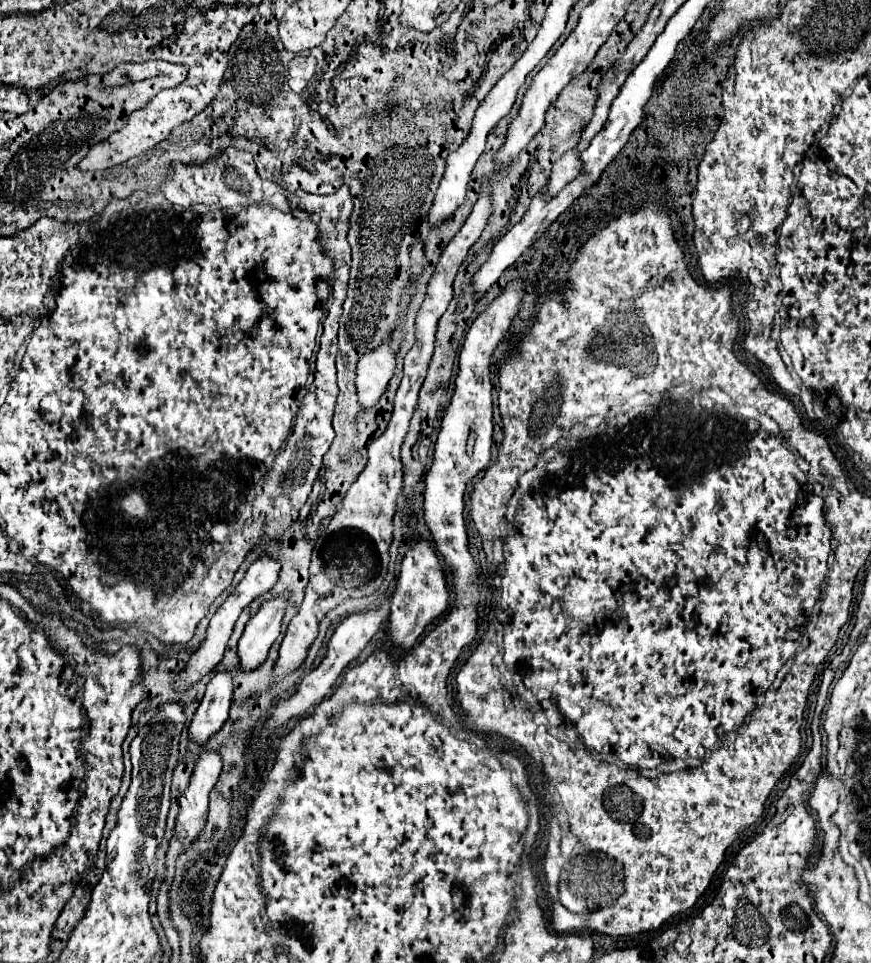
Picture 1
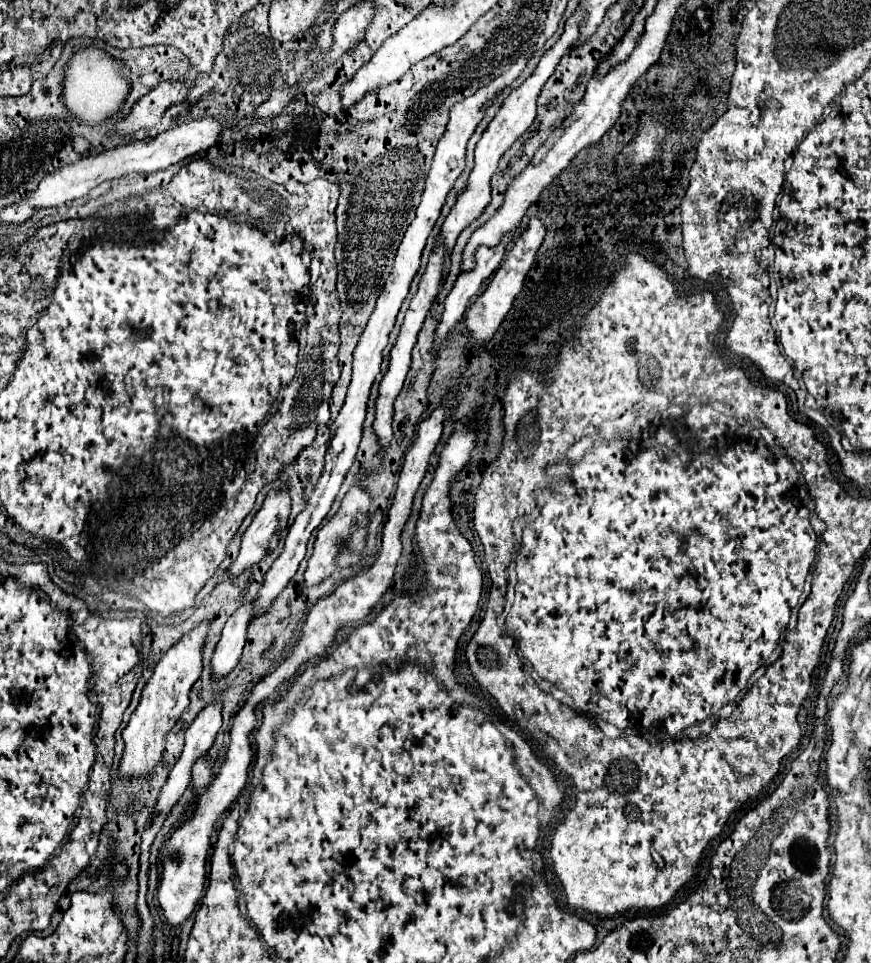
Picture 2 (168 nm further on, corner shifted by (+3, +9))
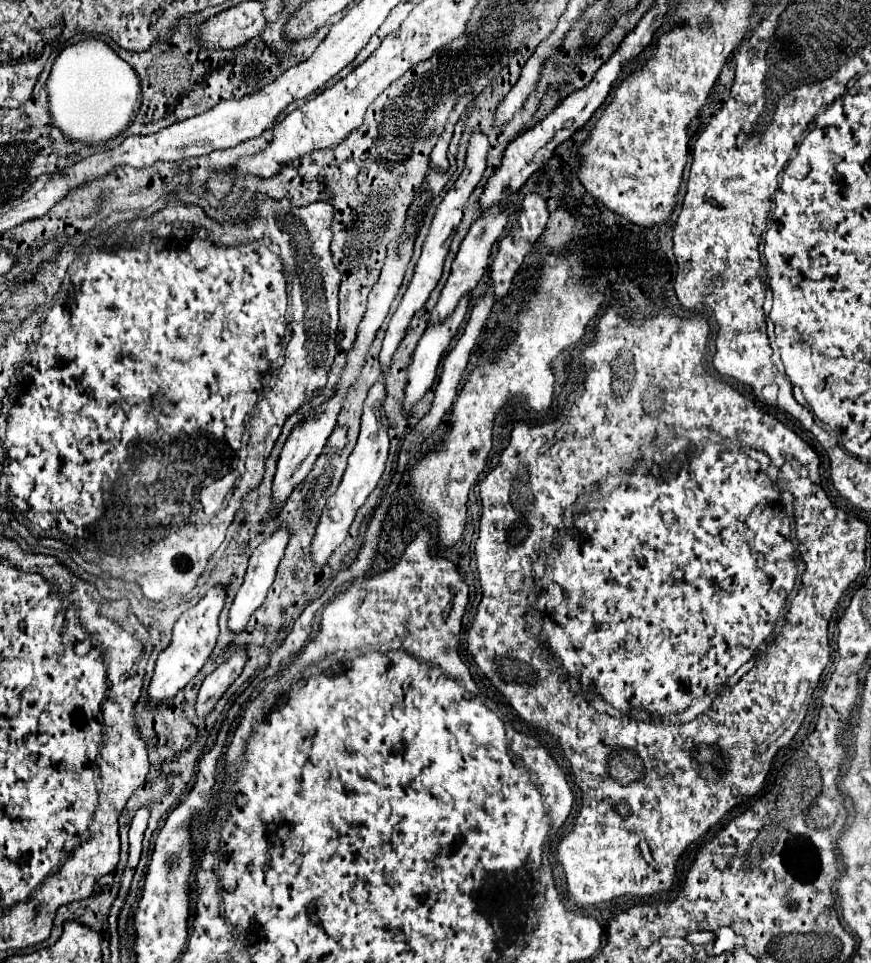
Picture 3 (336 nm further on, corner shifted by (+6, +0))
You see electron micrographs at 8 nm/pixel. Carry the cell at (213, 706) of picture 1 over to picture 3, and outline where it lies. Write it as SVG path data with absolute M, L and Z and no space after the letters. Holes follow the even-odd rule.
M281 527L277 533L273 533L265 543L261 543L261 545L253 551L253 555L251 555L251 559L249 559L249 567L247 567L245 581L243 581L243 585L239 587L239 591L237 591L235 599L233 599L231 611L229 611L227 627L229 627L229 631L231 631L233 635L239 635L241 631L245 631L245 627L247 627L249 617L253 615L253 611L263 605L265 595L267 595L267 591L269 591L269 587L271 587L271 583L273 583L273 579L275 579L275 571L277 571L277 565L279 565L279 561L281 561L281 557L283 557L283 551L285 551L287 543L289 543L289 531L287 531L287 527Z

